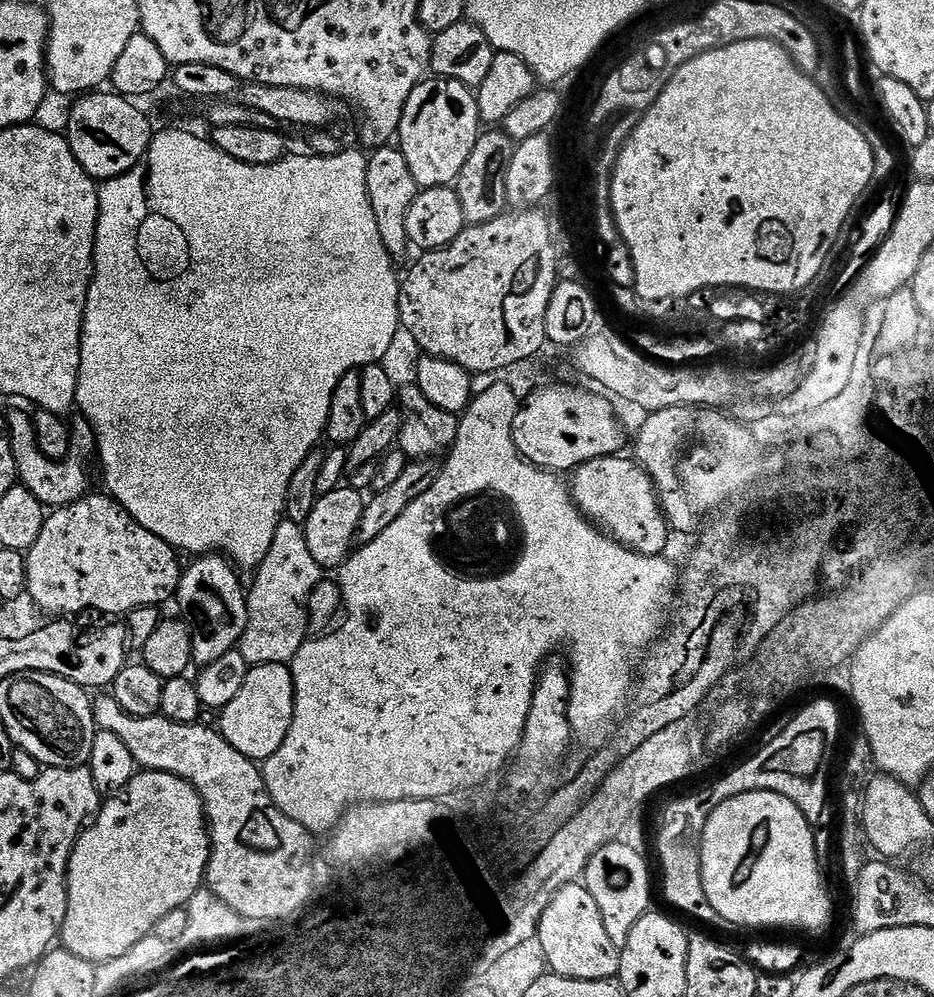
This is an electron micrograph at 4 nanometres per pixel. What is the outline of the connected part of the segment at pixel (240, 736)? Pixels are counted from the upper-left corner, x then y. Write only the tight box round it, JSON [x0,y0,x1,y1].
[218,663,296,762]

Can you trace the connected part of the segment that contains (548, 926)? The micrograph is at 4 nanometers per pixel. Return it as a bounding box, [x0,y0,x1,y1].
[539,883,620,980]

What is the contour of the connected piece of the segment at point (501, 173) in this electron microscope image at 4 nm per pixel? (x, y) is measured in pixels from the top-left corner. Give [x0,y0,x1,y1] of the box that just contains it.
[454,130,514,225]

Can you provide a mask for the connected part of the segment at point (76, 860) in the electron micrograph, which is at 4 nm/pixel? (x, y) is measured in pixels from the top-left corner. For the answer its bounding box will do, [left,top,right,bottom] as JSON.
[58,770,211,966]

